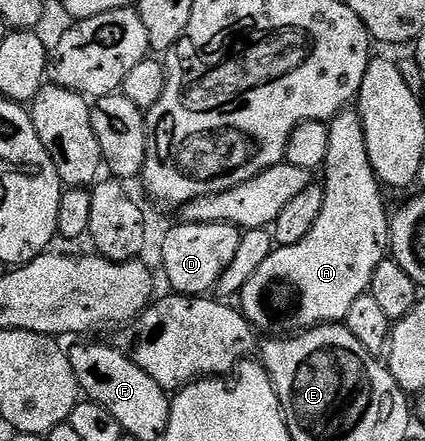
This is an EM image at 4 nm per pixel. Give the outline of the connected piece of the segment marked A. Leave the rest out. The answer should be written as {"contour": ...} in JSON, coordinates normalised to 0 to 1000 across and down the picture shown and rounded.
{"contour":[[[842,247],[805,249],[791,268],[779,270],[774,354],[765,354],[765,372],[755,379],[758,395],[755,490],[746,490],[746,508],[727,517],[727,535],[718,535],[718,544],[699,553],[647,558],[605,617],[586,628],[586,639],[567,664],[572,714],[602,751],[621,748],[621,760],[692,762],[718,748],[734,748],[741,739],[805,732],[816,719],[821,696],[840,683],[840,671],[871,660],[887,599],[896,599],[913,583],[920,546],[915,476],[911,485],[911,467],[901,460],[904,433],[868,372],[868,345],[859,336],[859,290],[849,281]]]}

